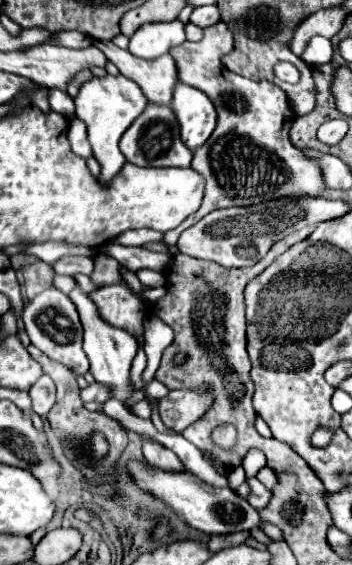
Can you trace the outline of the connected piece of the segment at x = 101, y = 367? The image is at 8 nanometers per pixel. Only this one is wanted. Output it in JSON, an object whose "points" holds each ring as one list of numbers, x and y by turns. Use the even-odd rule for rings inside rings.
{"points":[[76,285,70,293,68,293,70,301,76,305,78,313,80,313,80,321,82,321,82,327,84,327,84,351,90,359,90,373,94,375,94,379,98,383,106,383,112,387,112,393,114,393,114,399,120,399,120,401,126,401,132,393,132,387,130,387,130,365,132,365,132,359,136,357,136,351,138,351,138,341,126,331,126,329,120,329,120,327,114,327,110,323,106,323,96,305,92,303,92,299,88,297,88,293,84,293,80,289,80,285]]}

